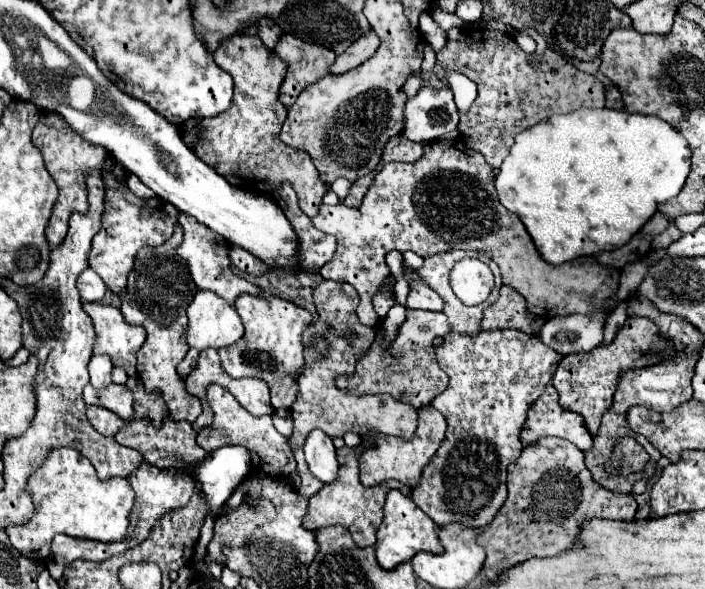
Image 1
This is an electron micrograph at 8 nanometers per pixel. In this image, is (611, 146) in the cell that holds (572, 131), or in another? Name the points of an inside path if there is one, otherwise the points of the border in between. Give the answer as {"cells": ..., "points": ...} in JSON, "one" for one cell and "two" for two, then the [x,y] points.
{"cells":"one","points":[[592,146]]}

